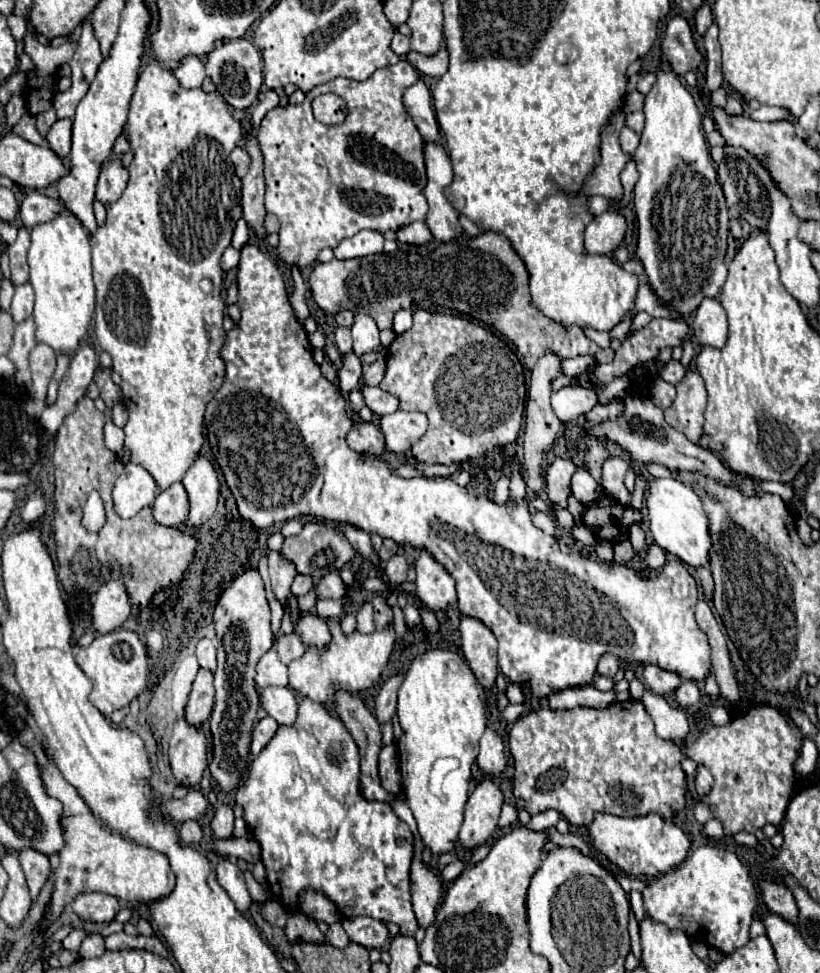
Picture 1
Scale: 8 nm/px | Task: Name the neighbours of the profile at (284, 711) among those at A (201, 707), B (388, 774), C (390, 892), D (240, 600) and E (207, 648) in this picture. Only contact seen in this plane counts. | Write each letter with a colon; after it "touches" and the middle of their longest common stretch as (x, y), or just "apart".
A: apart
B: apart
C: touches (296, 713)
D: touches (259, 697)
E: apart

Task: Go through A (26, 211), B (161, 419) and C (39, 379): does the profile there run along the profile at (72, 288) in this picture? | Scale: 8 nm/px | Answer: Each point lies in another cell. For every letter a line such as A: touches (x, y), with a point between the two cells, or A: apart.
A: touches (48, 219)
B: touches (93, 282)
C: touches (50, 346)

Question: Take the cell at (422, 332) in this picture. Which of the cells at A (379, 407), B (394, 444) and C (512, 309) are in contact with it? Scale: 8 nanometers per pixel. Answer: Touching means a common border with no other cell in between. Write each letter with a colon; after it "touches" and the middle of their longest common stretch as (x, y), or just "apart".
A: touches (391, 395)
B: touches (426, 427)
C: touches (493, 331)

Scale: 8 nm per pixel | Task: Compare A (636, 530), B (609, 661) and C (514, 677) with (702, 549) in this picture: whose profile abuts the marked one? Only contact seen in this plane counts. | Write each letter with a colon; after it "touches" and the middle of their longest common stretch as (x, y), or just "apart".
A: touches (647, 527)
B: apart
C: touches (684, 563)

